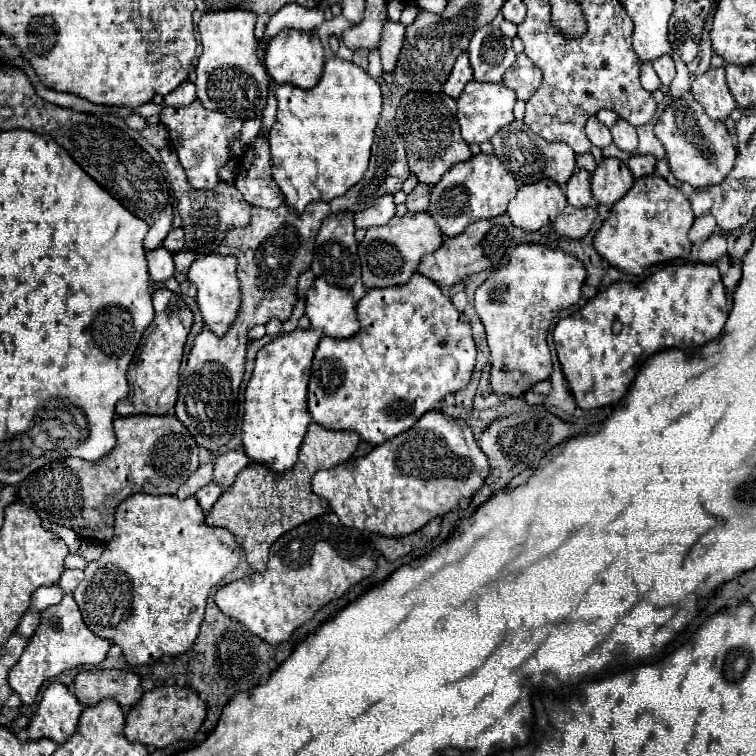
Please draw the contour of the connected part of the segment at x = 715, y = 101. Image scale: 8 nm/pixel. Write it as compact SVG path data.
M710 67L704 75L696 77L692 81L692 95L706 109L710 119L724 121L736 109L736 101L726 85L726 75L722 67Z

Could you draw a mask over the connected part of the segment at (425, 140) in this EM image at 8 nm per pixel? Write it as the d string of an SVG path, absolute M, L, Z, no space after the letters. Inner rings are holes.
M406 93L398 105L396 113L398 135L406 143L410 171L420 183L434 187L448 169L460 161L468 161L472 151L466 141L462 141L460 125L456 119L456 101L446 93Z

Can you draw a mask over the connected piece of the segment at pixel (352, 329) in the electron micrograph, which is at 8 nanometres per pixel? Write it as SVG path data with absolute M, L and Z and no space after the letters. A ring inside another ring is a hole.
M318 277L306 297L306 315L314 329L322 329L328 337L348 339L358 333L356 301L350 291L340 289Z

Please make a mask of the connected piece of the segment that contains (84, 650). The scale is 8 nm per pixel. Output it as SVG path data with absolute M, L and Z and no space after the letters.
M64 595L60 605L54 605L54 607L48 607L42 611L40 627L30 637L20 661L12 667L12 671L8 675L10 687L20 695L22 703L32 705L36 701L38 691L44 685L44 681L60 675L66 669L76 669L82 665L100 665L106 659L110 647L112 647L112 641L96 637L86 627L72 595Z

